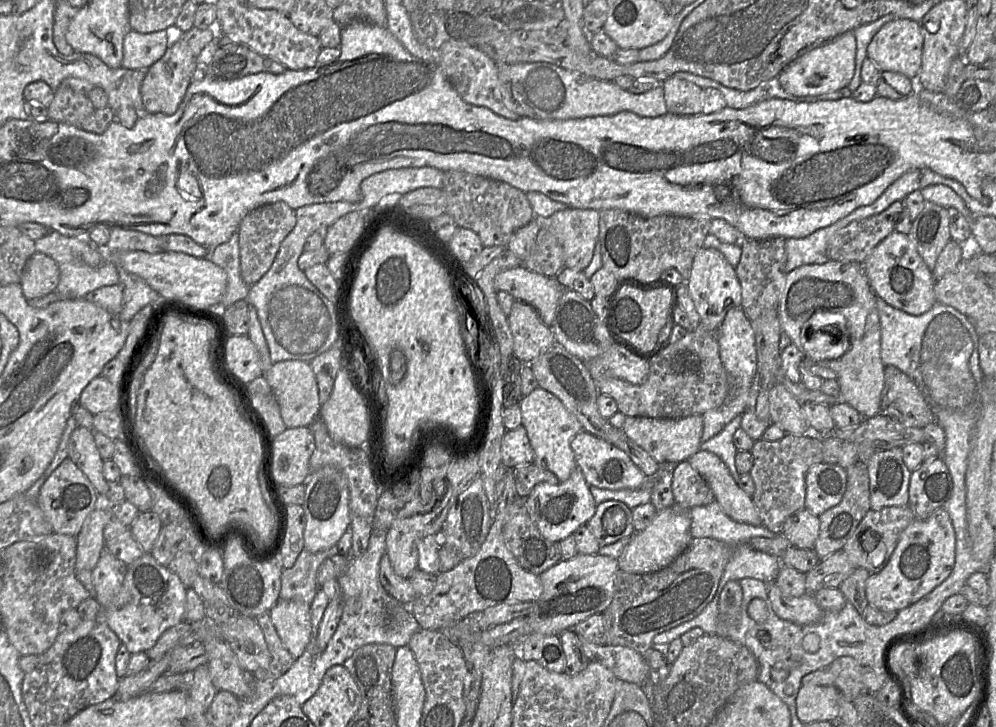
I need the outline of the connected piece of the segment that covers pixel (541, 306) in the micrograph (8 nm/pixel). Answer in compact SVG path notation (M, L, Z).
M523 265L500 272L494 284L498 291L506 291L516 301L531 305L548 327L554 322L564 289L568 289L561 286L555 277L546 277Z

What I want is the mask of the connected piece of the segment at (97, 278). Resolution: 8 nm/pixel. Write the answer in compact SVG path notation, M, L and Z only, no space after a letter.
M58 231L49 232L35 241L35 250L51 257L57 263L60 278L54 292L60 293L65 299L84 298L98 288L119 283L115 264L106 260L101 254L101 248L92 244L87 237L67 237Z

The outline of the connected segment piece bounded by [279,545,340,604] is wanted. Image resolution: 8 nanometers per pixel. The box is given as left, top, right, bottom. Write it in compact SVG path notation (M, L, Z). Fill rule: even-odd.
M336 545L316 553L303 549L295 564L283 569L279 599L311 604L319 589L317 571L323 561L333 555L340 555Z

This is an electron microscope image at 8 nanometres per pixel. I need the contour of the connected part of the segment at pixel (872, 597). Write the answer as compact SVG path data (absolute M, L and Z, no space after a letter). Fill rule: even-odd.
M939 508L927 519L915 519L900 534L897 546L886 566L878 573L871 573L866 581L866 598L880 611L899 612L932 592L953 571L956 555L956 535L945 508Z

